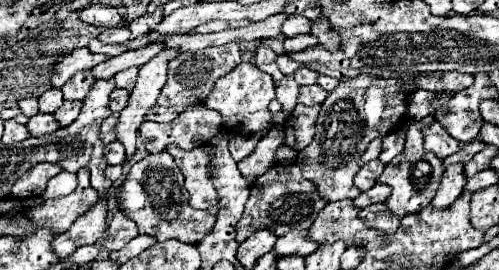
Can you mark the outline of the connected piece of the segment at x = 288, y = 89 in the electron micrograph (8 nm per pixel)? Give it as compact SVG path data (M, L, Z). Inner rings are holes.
M284 77L280 87L276 87L276 99L282 103L282 111L286 115L290 115L292 109L296 107L296 89L298 83L294 81L294 77Z

